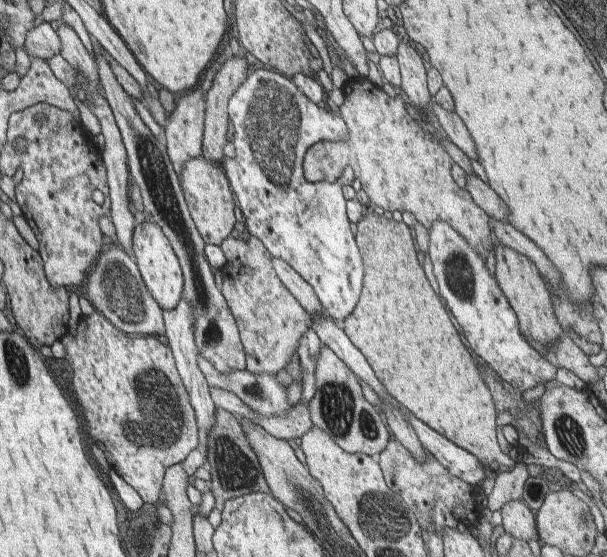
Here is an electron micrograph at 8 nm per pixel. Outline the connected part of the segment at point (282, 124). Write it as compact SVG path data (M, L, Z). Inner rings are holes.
M257 69L247 76L244 84L231 96L228 116L233 125L232 141L236 157L225 158L223 170L235 193L239 207L246 219L248 236L258 237L273 258L284 259L293 269L311 284L317 297L331 319L341 323L358 304L364 284L364 259L351 231L346 213L348 200L343 196L343 185L351 185L355 179L354 169L348 166L334 183L312 183L305 180L302 161L306 151L317 142L347 142L349 132L342 115L326 111L313 103L292 82L279 72Z

